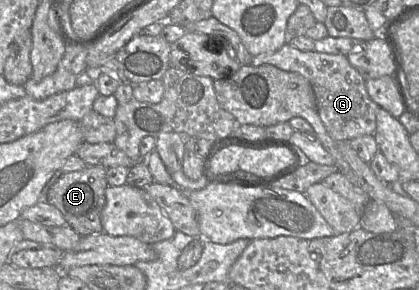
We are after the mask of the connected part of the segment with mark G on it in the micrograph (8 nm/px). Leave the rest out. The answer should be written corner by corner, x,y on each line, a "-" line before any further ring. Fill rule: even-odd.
286,43
274,52
253,56
250,65
257,67
264,64
298,73
310,82
315,94
318,114
334,140
350,141
357,137
373,135
375,132
379,106
368,95
366,80
350,64
347,56
301,51

